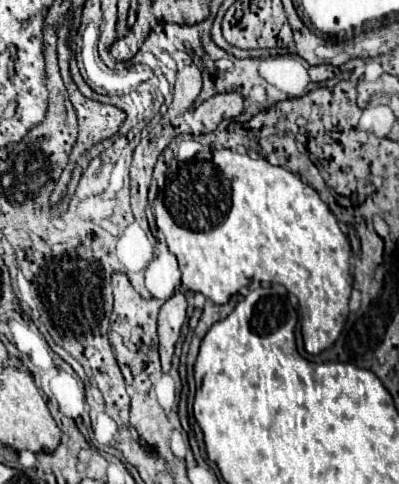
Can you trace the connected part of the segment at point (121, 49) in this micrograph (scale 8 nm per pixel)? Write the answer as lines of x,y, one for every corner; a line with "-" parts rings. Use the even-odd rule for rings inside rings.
124,38
118,39
112,44
110,53
117,61
128,61
133,57
133,53

